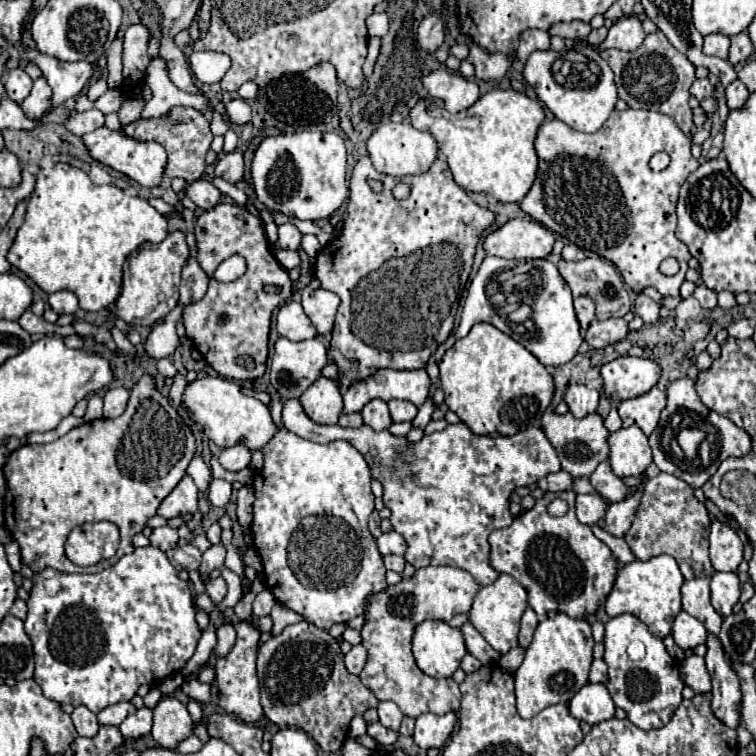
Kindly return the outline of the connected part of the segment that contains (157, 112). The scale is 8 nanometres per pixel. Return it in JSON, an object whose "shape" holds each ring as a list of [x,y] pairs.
{"shape":[[[156,57],[152,59],[150,67],[146,69],[144,81],[146,85],[152,89],[152,99],[146,103],[142,117],[150,119],[150,117],[160,117],[166,111],[170,111],[176,105],[184,105],[184,107],[194,107],[198,111],[202,111],[204,115],[212,115],[214,113],[214,105],[208,101],[208,97],[204,93],[198,95],[188,95],[184,91],[180,91],[176,85],[172,85],[170,77],[164,71],[164,59]]]}

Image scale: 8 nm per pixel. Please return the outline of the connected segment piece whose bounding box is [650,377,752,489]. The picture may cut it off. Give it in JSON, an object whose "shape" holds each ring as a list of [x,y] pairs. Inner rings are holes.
{"shape":[[[682,377],[682,379],[676,379],[668,385],[668,405],[666,409],[662,411],[660,415],[660,421],[658,421],[658,429],[652,431],[650,435],[650,447],[652,447],[652,453],[654,453],[654,463],[660,471],[664,473],[670,473],[670,475],[676,475],[680,479],[684,479],[692,489],[696,487],[702,487],[718,469],[718,465],[728,459],[728,457],[744,457],[746,453],[750,453],[752,449],[752,441],[750,441],[750,435],[740,429],[738,425],[734,425],[730,419],[706,409],[696,393],[696,387],[694,387],[694,381],[690,377]],[[686,427],[696,427],[700,431],[706,433],[704,441],[700,443],[698,447],[698,461],[692,461],[692,459],[686,459],[684,451],[678,447],[668,447],[668,441],[674,437],[678,437],[678,433]]]}

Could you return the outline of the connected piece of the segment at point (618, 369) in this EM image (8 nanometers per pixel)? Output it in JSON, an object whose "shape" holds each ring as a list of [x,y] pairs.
{"shape":[[[618,357],[600,369],[604,379],[604,393],[610,401],[620,403],[648,393],[660,379],[662,369],[652,359]]]}

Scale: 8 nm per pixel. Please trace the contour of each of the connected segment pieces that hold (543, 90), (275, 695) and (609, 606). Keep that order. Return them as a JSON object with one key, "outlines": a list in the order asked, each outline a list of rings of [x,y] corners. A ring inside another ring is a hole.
{"outlines":[[[[546,49],[546,51],[534,51],[522,71],[524,81],[534,89],[534,93],[538,95],[538,99],[554,113],[554,117],[558,117],[560,121],[564,121],[566,125],[570,125],[576,131],[584,131],[584,133],[594,133],[602,127],[602,123],[608,119],[608,115],[614,111],[614,105],[618,101],[616,95],[616,85],[614,85],[614,73],[608,67],[608,63],[592,49],[592,59],[598,63],[600,67],[600,77],[598,83],[594,87],[586,87],[586,89],[566,89],[560,87],[550,71],[550,65],[554,63],[554,59],[558,57],[556,51]]],[[[306,621],[288,625],[280,635],[262,643],[258,649],[258,679],[264,715],[280,729],[302,729],[324,751],[338,753],[348,739],[350,721],[378,705],[372,691],[348,673],[342,657],[340,643],[328,631]]],[[[658,555],[648,561],[632,561],[622,567],[618,573],[610,595],[606,597],[604,609],[608,617],[616,617],[622,613],[630,613],[638,617],[646,627],[650,629],[652,635],[656,637],[666,637],[672,631],[672,621],[674,617],[682,611],[680,605],[680,587],[684,583],[684,577],[670,555]]]]}

